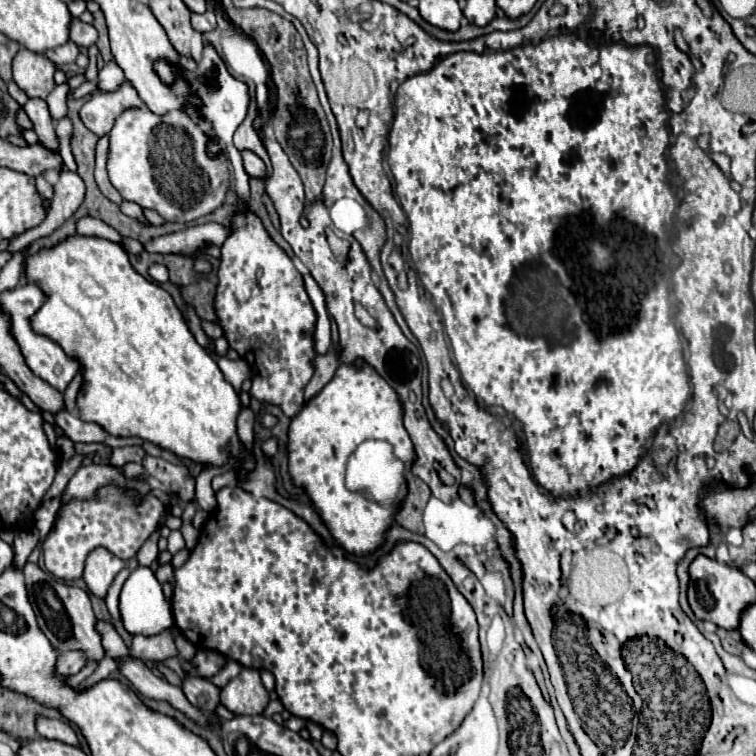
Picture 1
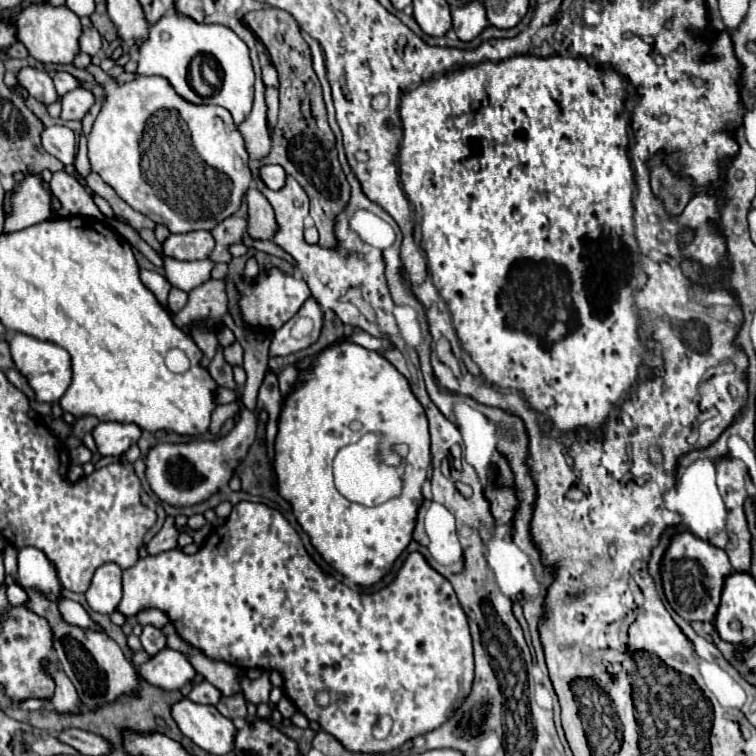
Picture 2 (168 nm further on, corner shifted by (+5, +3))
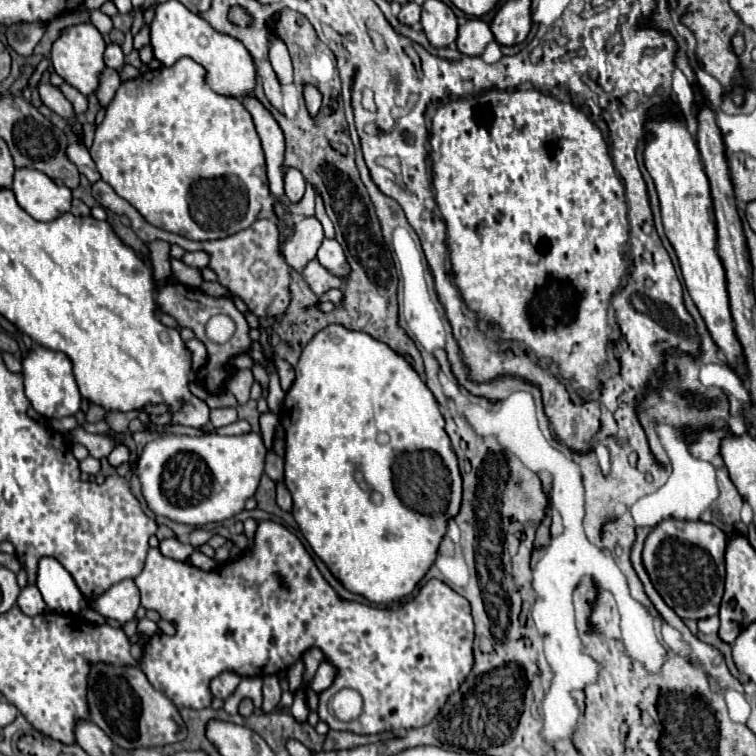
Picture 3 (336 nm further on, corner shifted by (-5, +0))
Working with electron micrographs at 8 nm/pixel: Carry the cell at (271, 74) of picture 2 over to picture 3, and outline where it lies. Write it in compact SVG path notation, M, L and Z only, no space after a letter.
M274 39L270 45L270 63L282 85L292 83L292 61L290 61L286 45L280 39Z

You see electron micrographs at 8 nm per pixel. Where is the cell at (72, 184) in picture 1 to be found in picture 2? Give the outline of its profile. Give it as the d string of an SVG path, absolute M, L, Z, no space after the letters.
M83 132L80 133L74 166L78 173L84 178L91 172L91 166L87 155L87 137Z

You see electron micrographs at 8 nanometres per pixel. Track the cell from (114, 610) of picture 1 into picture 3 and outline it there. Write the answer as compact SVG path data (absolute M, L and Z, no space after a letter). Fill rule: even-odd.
M272 519L258 521L250 551L244 551L240 557L226 561L212 571L202 571L186 561L164 557L160 549L150 549L146 565L134 581L140 589L140 605L144 609L158 611L162 619L174 621L176 625L174 637L166 637L164 633L150 637L140 661L140 667L152 687L162 691L176 707L208 707L212 701L208 683L222 671L234 671L242 677L264 677L264 673L268 675L290 669L292 663L296 663L308 649L318 647L322 649L326 661L336 669L332 685L320 693L320 721L326 721L330 729L374 735L382 731L424 727L430 723L474 667L474 623L470 603L444 581L426 581L414 599L406 601L398 609L338 599L338 593L330 587L330 583L326 583L326 579L322 579L322 573L302 541ZM344 687L356 689L364 699L362 715L350 723L342 723L328 713L328 699Z

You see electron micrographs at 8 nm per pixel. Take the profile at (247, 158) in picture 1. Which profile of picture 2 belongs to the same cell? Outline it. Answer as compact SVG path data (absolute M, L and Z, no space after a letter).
M278 164L274 166L262 166L260 168L260 178L270 190L280 190L286 184L286 170Z

